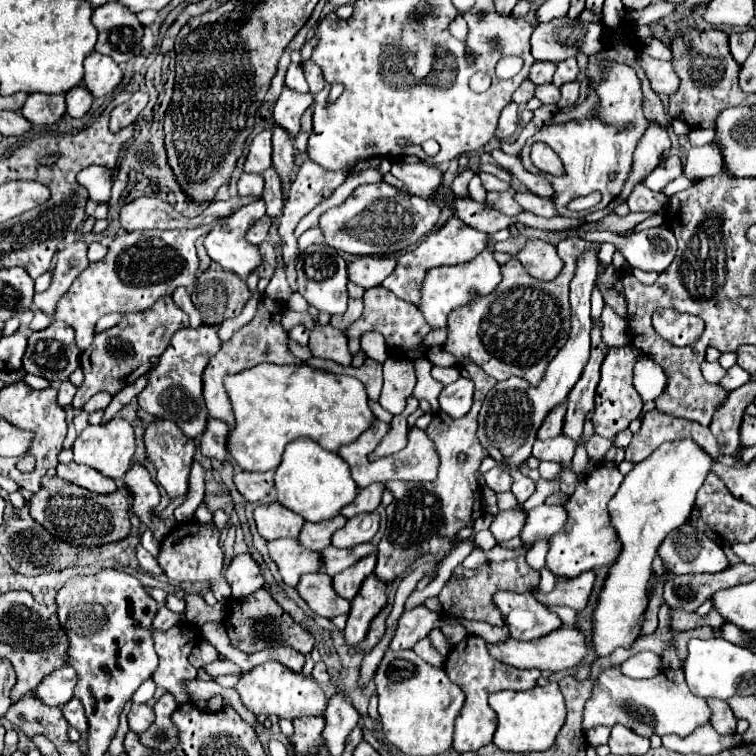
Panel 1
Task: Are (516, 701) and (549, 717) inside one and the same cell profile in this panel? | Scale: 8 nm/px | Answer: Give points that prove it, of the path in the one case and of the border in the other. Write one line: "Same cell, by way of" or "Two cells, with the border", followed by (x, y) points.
Same cell, by way of (534, 712)

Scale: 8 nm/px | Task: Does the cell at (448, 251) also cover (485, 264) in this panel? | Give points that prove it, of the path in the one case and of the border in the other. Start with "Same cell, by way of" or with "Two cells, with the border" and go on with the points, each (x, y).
Two cells, with the border (436, 267), (454, 266), (455, 264), (469, 262), (469, 260), (473, 260), (473, 258), (481, 255), (481, 252), (485, 251), (487, 244)

